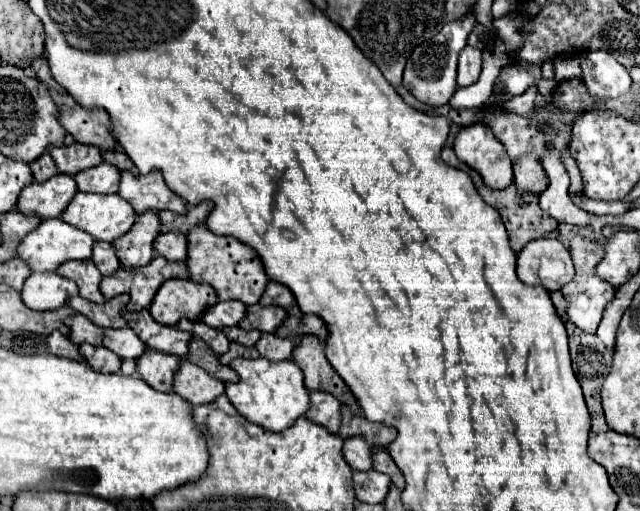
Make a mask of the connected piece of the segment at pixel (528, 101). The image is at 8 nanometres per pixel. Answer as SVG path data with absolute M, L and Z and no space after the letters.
M529 88L525 94L513 96L511 100L503 102L503 108L515 110L515 114L531 114L533 106L535 106L535 88Z

